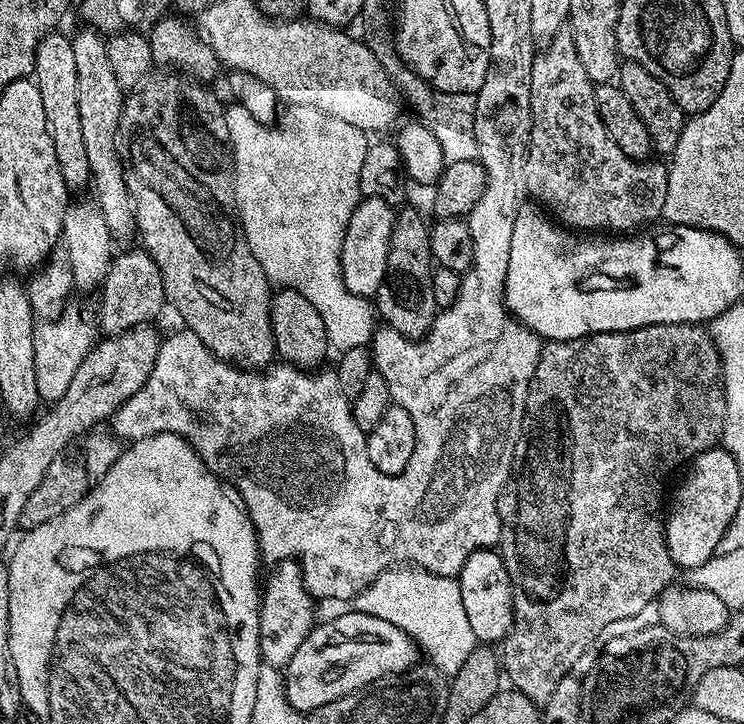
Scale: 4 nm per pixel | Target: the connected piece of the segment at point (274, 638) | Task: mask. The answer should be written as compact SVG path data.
M282 560L271 569L268 585L263 585L260 602L260 659L265 665L283 669L294 658L294 650L312 633L316 610L314 597L304 585L296 560Z

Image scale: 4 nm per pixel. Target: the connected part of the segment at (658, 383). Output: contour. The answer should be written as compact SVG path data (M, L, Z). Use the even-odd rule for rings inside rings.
M655 324L654 326L635 328L629 332L593 332L592 335L583 336L577 340L549 340L541 347L540 357L534 370L534 378L528 387L528 397L526 398L526 406L524 407L524 425L520 431L520 441L516 447L516 453L512 459L512 473L508 475L508 480L504 483L504 489L500 495L500 501L496 504L498 506L498 514L500 515L500 542L498 551L504 558L504 565L512 583L512 631L504 637L498 656L502 661L502 672L506 677L507 683L509 680L512 683L509 685L515 691L526 694L526 698L530 698L536 705L543 706L546 698L550 698L550 694L554 694L554 686L558 686L558 682L562 682L562 678L571 673L574 662L582 655L582 650L585 650L586 646L590 645L591 640L600 630L605 629L610 622L622 622L624 618L630 618L632 615L638 614L640 610L645 609L647 603L655 601L675 581L672 579L678 575L678 569L675 562L670 558L668 547L666 546L666 538L664 537L664 526L666 523L666 496L664 500L664 487L667 486L672 472L678 471L677 473L679 473L685 466L691 465L697 456L701 456L706 450L715 448L721 443L723 438L723 422L727 418L726 398L724 396L724 384L721 380L721 369L720 355L714 346L711 335L699 324Z

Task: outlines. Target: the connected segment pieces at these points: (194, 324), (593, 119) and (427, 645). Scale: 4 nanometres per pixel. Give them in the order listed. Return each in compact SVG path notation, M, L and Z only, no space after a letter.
M160 74L153 75L144 81L139 88L129 91L124 97L124 104L120 108L120 130L118 133L118 147L120 149L120 161L124 167L124 177L126 186L132 195L134 210L136 211L136 230L138 240L141 240L143 251L154 258L158 270L162 274L164 283L164 295L167 303L176 307L178 315L184 319L183 327L189 332L198 334L202 342L211 350L217 360L227 360L229 364L234 364L238 368L249 370L263 370L277 359L276 343L272 333L272 323L270 322L270 310L272 309L272 298L274 288L266 278L262 266L258 266L258 258L250 250L250 246L244 237L244 229L238 226L238 213L236 210L236 195L232 181L232 154L229 145L225 143L226 136L224 123L226 114L225 105L220 104L216 96L212 96L212 88L200 83L199 80L189 80L183 74Z
M561 30L537 51L530 70L530 110L528 195L561 225L572 230L628 234L655 225L652 223L661 219L668 169L644 168L648 166L622 154L614 138L606 134L606 126L602 126L598 114L596 89L578 58L571 31Z
M393 566L387 572L382 573L368 588L353 596L351 607L362 614L374 614L374 618L382 618L386 622L394 622L406 634L416 641L417 649L426 655L427 663L434 665L440 673L446 677L454 677L458 670L462 670L462 662L470 658L470 654L478 641L474 630L470 630L470 622L466 619L466 610L462 607L462 590L459 579L451 576L439 576L433 572L427 572L425 568L415 566Z

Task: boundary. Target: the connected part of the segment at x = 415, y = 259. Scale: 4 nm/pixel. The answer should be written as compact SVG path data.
M404 208L396 212L394 230L390 234L390 250L386 254L386 274L374 297L374 307L379 319L403 336L423 336L438 311L432 285L434 261L430 246L431 233L429 221L424 221L418 209Z

